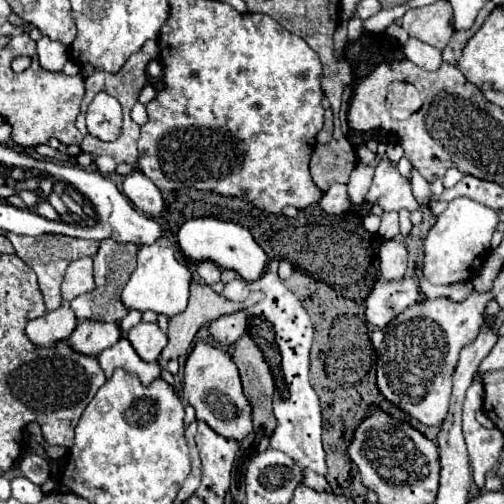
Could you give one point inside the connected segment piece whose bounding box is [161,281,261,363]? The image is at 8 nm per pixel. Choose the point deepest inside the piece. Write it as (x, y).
(205, 305)

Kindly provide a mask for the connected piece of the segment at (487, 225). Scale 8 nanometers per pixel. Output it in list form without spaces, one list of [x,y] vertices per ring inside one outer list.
[[[459,197],[449,201],[447,209],[437,217],[435,225],[429,229],[423,245],[423,275],[433,285],[449,285],[455,281],[471,279],[481,265],[481,261],[491,251],[491,237],[499,223],[497,211],[485,207],[477,201]]]

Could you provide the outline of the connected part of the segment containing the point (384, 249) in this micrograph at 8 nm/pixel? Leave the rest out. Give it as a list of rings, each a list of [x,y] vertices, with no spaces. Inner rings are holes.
[[[397,239],[383,241],[379,249],[379,259],[381,259],[381,275],[385,281],[399,281],[405,277],[407,249],[401,241]]]

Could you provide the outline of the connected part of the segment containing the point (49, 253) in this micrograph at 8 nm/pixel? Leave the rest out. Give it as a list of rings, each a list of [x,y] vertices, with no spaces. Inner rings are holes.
[[[5,233],[9,237],[9,241],[15,247],[15,253],[37,273],[39,277],[39,289],[43,293],[47,311],[53,311],[61,305],[61,293],[59,293],[59,285],[63,281],[65,269],[73,259],[81,259],[81,257],[93,257],[97,253],[99,243],[97,241],[87,241],[87,239],[75,239],[75,237],[67,237],[67,235],[39,235],[39,237],[29,237],[29,235],[15,235],[15,233]]]

